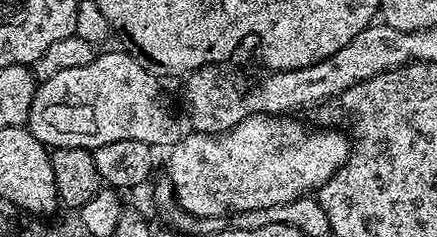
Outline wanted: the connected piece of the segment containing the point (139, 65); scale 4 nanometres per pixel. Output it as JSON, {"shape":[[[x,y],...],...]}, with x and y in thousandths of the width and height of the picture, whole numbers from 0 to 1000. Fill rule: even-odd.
{"shape":[[[231,219],[197,283],[133,300],[133,316],[98,346],[82,380],[59,515],[78,586],[121,633],[213,637],[270,591],[323,591],[350,620],[407,608],[416,540],[375,430],[368,329],[327,253],[295,224]]]}

